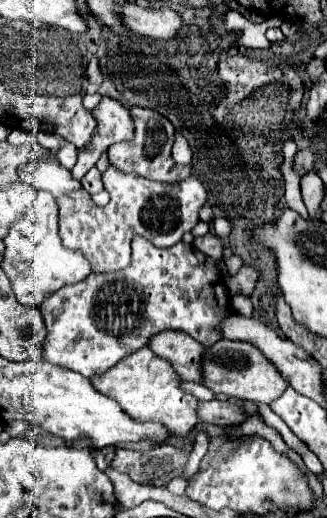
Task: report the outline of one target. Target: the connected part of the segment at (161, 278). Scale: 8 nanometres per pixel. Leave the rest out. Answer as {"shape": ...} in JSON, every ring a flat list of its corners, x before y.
{"shape":[[134,236,132,240,132,264,128,268,120,272,92,272,86,280,62,288,62,292,54,292,40,310,48,328,44,348,46,360,70,368,86,378,102,376,132,352,148,346,150,338,164,330,186,332,200,344,212,346,222,338,222,320,232,314,230,294,214,258,192,250,192,246,184,242,170,248,156,248,140,236]]}

